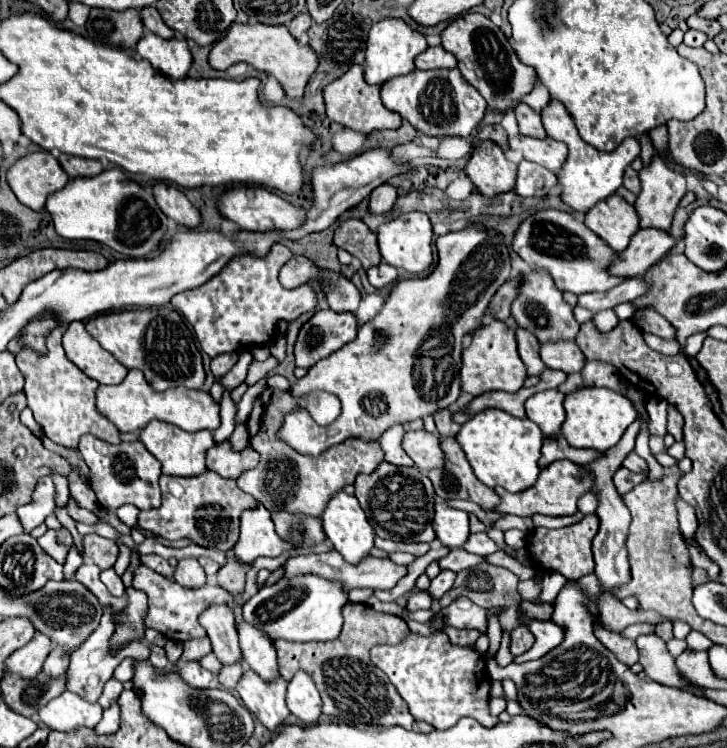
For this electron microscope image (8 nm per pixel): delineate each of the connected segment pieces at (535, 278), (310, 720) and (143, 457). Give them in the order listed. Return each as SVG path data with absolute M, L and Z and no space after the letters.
M528 271L518 299L512 303L512 317L520 329L528 329L540 343L544 341L574 341L580 331L580 323L574 319L572 307L564 301L562 293L556 289L552 277L542 271Z
M298 671L294 679L288 683L286 703L290 713L294 713L304 725L314 725L322 717L320 693L314 681L304 671Z
M83 435L79 441L78 449L84 461L90 467L90 485L98 497L98 503L106 511L116 511L124 503L132 503L138 509L152 509L160 505L160 463L148 449L140 443L104 443L98 437Z

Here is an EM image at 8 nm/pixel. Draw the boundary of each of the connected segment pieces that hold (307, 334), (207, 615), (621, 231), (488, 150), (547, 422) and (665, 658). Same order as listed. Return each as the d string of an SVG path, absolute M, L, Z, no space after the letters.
M332 309L318 311L300 327L294 357L296 365L310 369L320 359L350 343L358 333L358 319L354 313L336 313Z
M214 605L200 615L200 625L206 629L212 651L220 659L220 663L236 663L240 661L240 647L236 637L234 615L228 605Z
M610 195L598 201L588 211L588 217L584 217L584 223L616 251L624 251L640 227L634 205L618 195Z
M482 141L482 149L476 147L472 151L464 171L486 197L512 191L516 185L516 165L504 157L502 149L494 141Z
M558 389L534 393L526 401L526 417L540 427L544 437L554 437L560 433L562 423L566 419L562 401L564 401L564 393L560 393Z
M656 633L640 635L636 639L636 645L640 651L640 663L652 681L668 687L678 687L678 689L684 689L688 685L680 677L674 665L674 657L666 649L666 643Z

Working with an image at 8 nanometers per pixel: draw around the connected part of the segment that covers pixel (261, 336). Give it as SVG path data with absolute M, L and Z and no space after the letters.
M282 243L272 245L272 249L264 257L252 253L236 255L216 277L170 299L172 307L184 313L194 331L198 331L198 341L206 355L216 357L220 353L236 351L238 347L270 343L276 337L276 321L294 321L316 305L316 293L310 285L296 289L284 289L280 285L278 273L290 257L292 251Z

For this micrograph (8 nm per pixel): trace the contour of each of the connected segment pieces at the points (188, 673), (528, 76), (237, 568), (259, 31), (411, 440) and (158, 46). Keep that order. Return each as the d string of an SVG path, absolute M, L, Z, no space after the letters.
M178 659L178 661L176 661L176 667L178 667L182 679L184 679L186 683L190 683L192 687L196 687L196 689L206 689L206 687L210 687L210 683L212 683L212 679L214 679L214 675L208 673L198 661Z
M466 13L456 17L442 31L442 47L454 53L464 79L468 79L470 85L478 89L486 99L488 107L494 107L498 113L510 111L534 89L536 71L518 59L510 39L500 31L500 27L496 27L488 17L480 13Z
M232 557L218 573L216 573L216 581L220 587L224 587L226 591L230 591L232 595L244 591L244 579L246 573L252 565L244 565L238 557Z
M234 23L224 39L220 39L210 51L210 65L214 69L228 69L238 61L246 61L248 65L272 73L284 87L288 97L300 99L304 95L306 83L310 75L316 71L316 51L310 45L300 45L298 39L292 37L286 25L250 25L250 23Z
M408 431L404 435L404 451L412 457L420 471L440 469L444 465L444 451L440 449L440 435L428 431Z
M150 31L142 35L136 51L142 59L150 61L156 71L168 79L182 79L188 75L192 65L192 55L186 39L162 39Z

